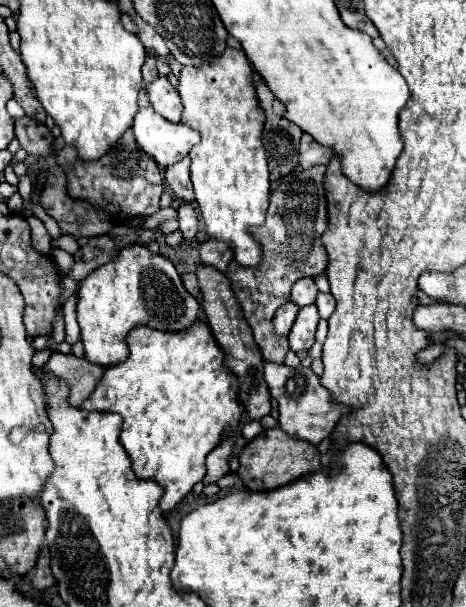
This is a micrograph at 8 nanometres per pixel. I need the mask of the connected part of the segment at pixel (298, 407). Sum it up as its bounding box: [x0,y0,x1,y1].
[263,362,349,446]

